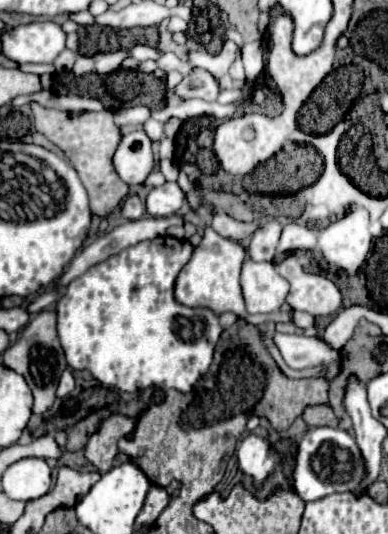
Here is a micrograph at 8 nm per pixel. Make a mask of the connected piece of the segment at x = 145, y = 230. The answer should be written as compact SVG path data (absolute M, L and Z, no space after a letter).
M146 217L138 221L126 221L118 227L114 227L110 233L98 237L94 243L90 243L86 249L82 249L70 263L70 267L64 271L64 275L54 283L52 289L66 289L68 283L76 277L80 277L88 267L108 259L114 253L120 253L122 249L136 245L146 239L154 239L166 233L166 229L174 225L174 219L156 219Z

